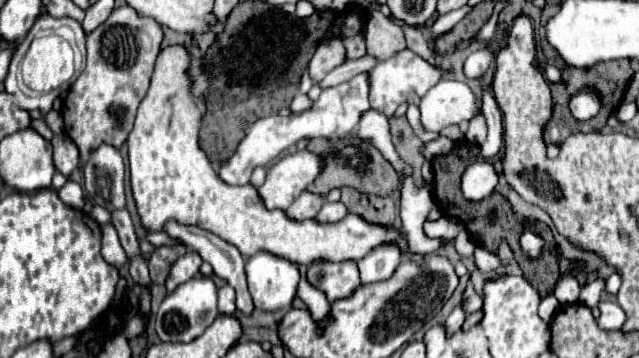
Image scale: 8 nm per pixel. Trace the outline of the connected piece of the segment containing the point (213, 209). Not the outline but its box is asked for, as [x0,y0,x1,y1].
[126,45,406,267]

